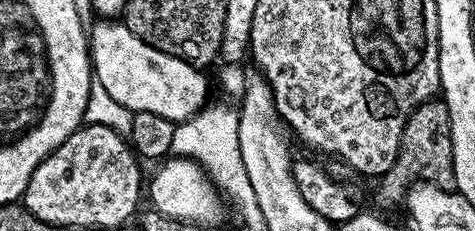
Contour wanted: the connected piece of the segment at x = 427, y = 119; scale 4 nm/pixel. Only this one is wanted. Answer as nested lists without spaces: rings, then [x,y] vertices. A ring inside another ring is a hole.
[[[429,100],[417,105],[404,125],[396,162],[386,173],[379,175],[378,182],[380,187],[376,190],[376,198],[388,206],[396,206],[399,202],[401,205],[407,199],[408,187],[416,182],[429,182],[443,190],[456,190],[452,121],[446,103],[442,100]]]

